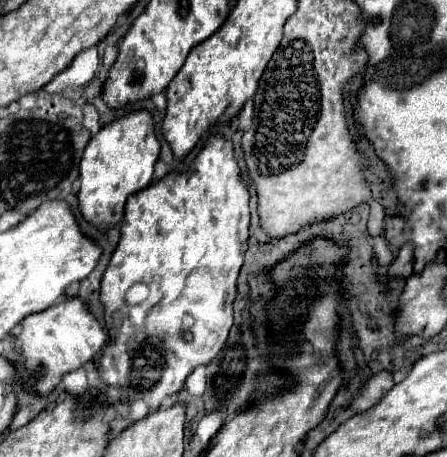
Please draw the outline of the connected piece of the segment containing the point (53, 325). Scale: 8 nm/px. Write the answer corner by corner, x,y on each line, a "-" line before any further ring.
67,297
59,305
29,315
25,321
21,321
21,331
17,335
17,349
25,359
25,385
39,395
51,393
61,381
63,373
83,367
89,359
93,359
95,353
103,349
105,341
107,335
101,323
81,297

